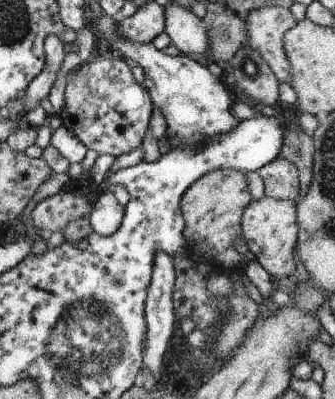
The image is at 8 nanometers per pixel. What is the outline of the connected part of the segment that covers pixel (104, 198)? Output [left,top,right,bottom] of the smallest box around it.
[89,190,124,235]

